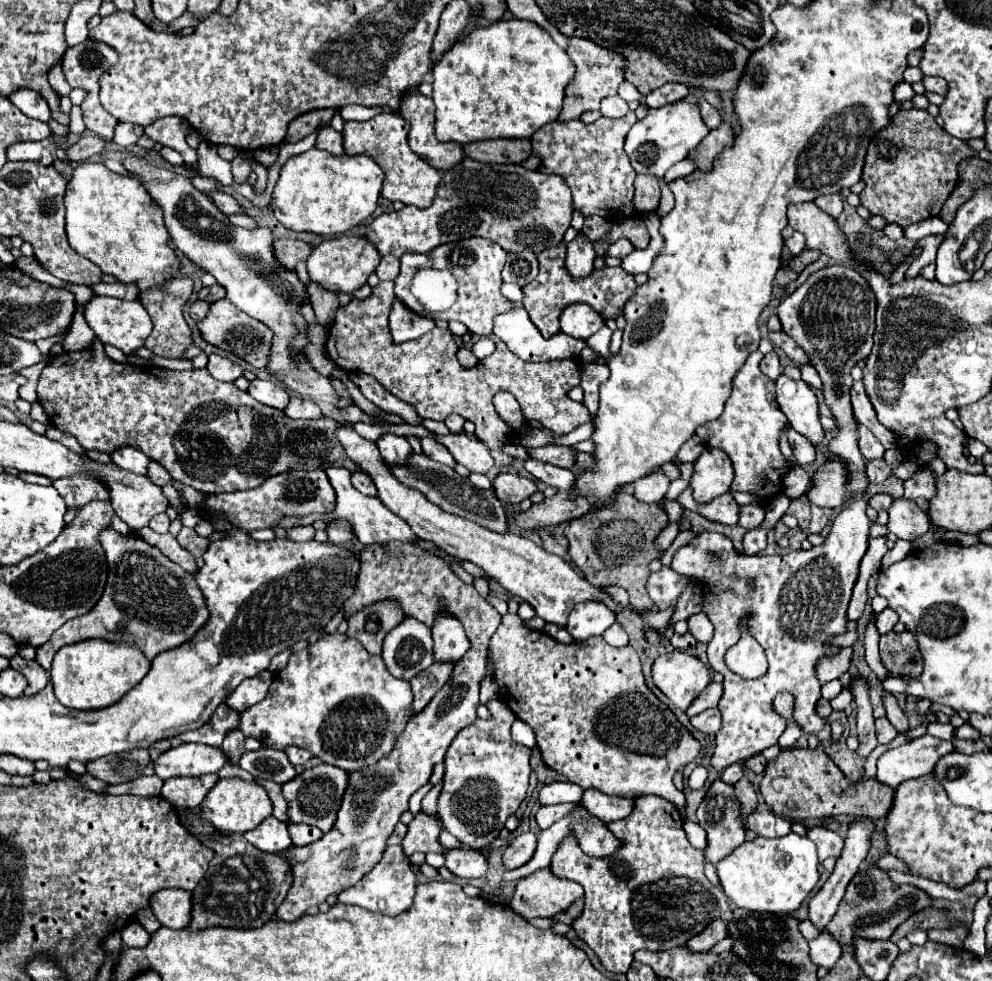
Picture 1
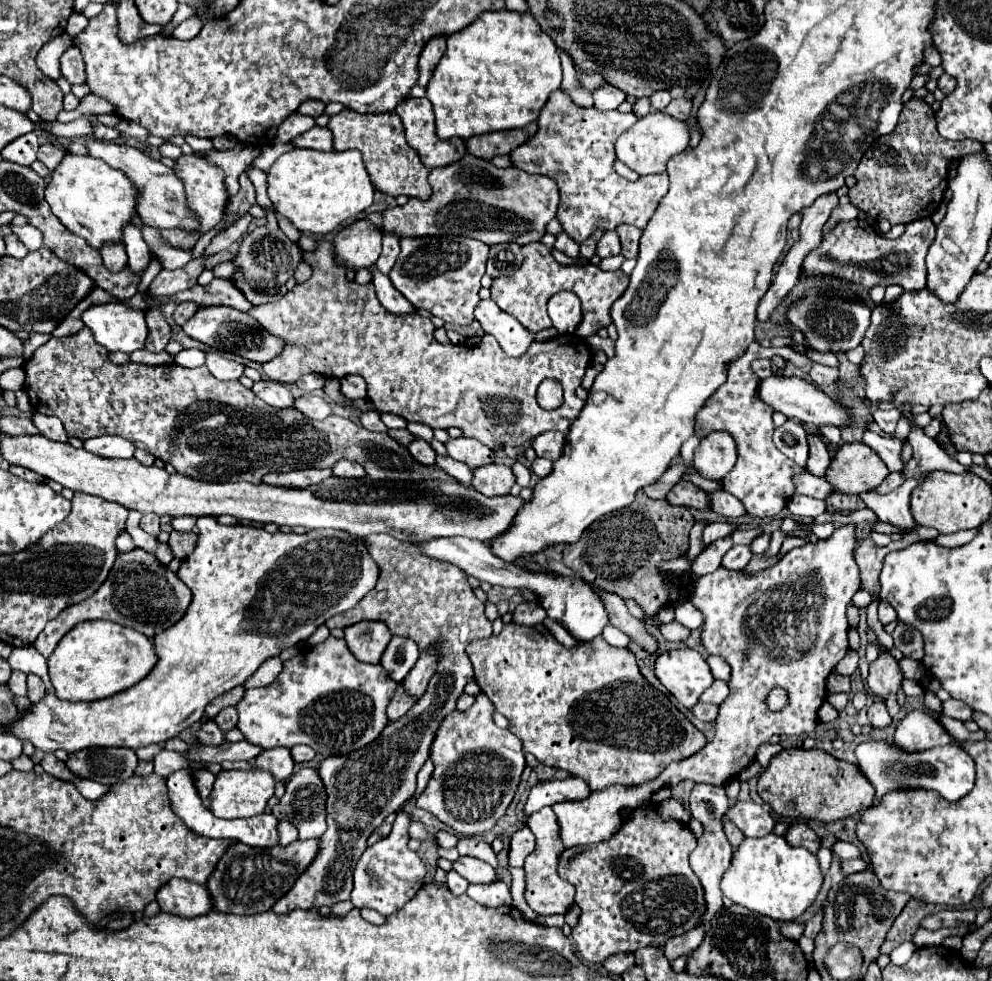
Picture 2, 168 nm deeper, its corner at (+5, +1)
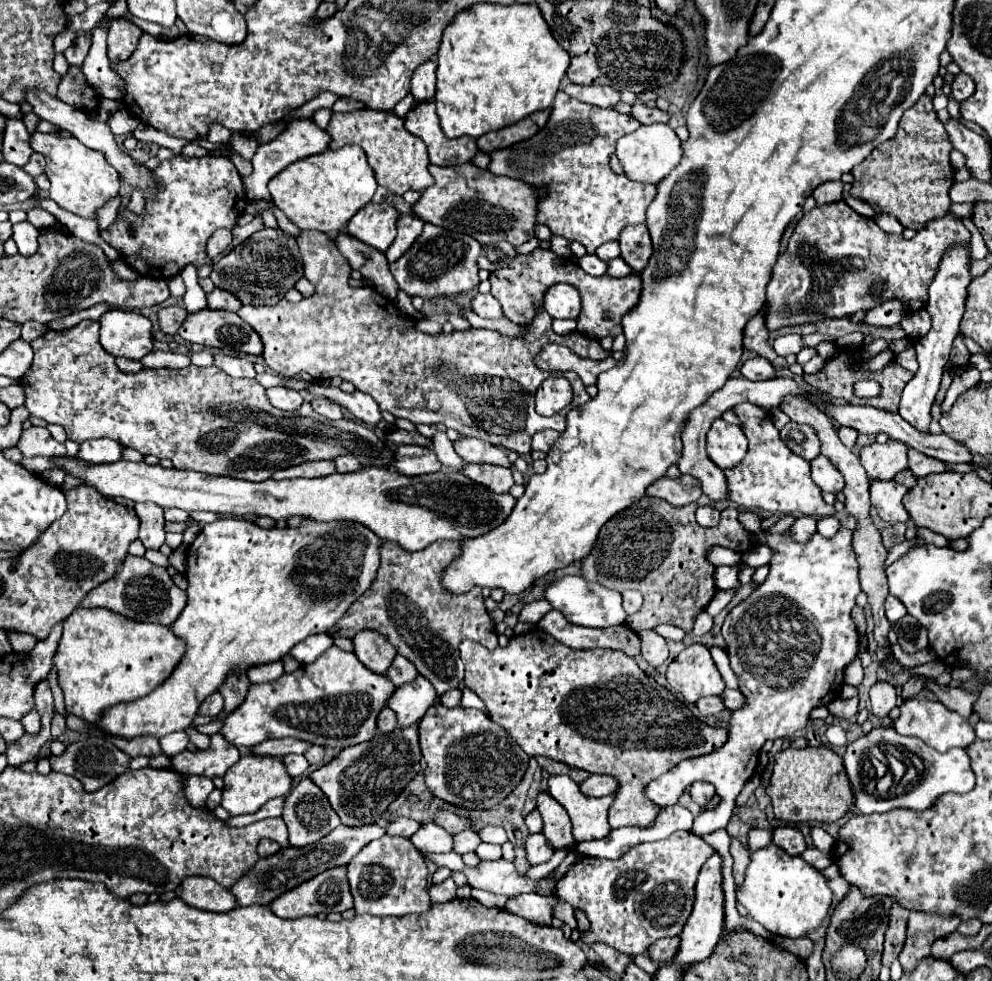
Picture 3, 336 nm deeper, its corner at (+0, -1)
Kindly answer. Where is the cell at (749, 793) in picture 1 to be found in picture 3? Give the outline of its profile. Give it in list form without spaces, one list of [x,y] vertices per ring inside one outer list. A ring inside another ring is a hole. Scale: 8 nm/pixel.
[[[731,839],[731,855],[733,855],[733,877],[735,877],[735,883],[743,883],[743,873],[749,865],[749,853],[747,849],[737,841],[737,839]]]

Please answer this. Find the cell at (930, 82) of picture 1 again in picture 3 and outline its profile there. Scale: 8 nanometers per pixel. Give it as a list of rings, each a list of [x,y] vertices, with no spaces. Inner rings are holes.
[[[959,73],[955,77],[955,81],[951,83],[951,89],[953,89],[953,99],[957,99],[961,103],[975,93],[975,81],[967,73]]]

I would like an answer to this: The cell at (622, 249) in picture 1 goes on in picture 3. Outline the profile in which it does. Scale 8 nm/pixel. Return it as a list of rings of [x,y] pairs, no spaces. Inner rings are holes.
[[[613,241],[613,243],[603,243],[601,247],[597,247],[597,253],[595,253],[601,261],[611,261],[615,257],[619,257],[619,243]]]

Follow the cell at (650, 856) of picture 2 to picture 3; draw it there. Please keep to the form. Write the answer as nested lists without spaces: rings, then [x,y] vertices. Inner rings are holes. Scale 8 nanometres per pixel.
[[[675,831],[663,841],[639,843],[619,859],[581,857],[569,875],[557,881],[553,897],[519,895],[507,899],[505,911],[537,925],[551,925],[553,903],[561,899],[571,907],[585,911],[591,921],[591,931],[581,935],[587,945],[601,941],[627,955],[645,953],[657,939],[681,933],[681,927],[693,909],[697,875],[711,855],[713,847],[699,835]]]

